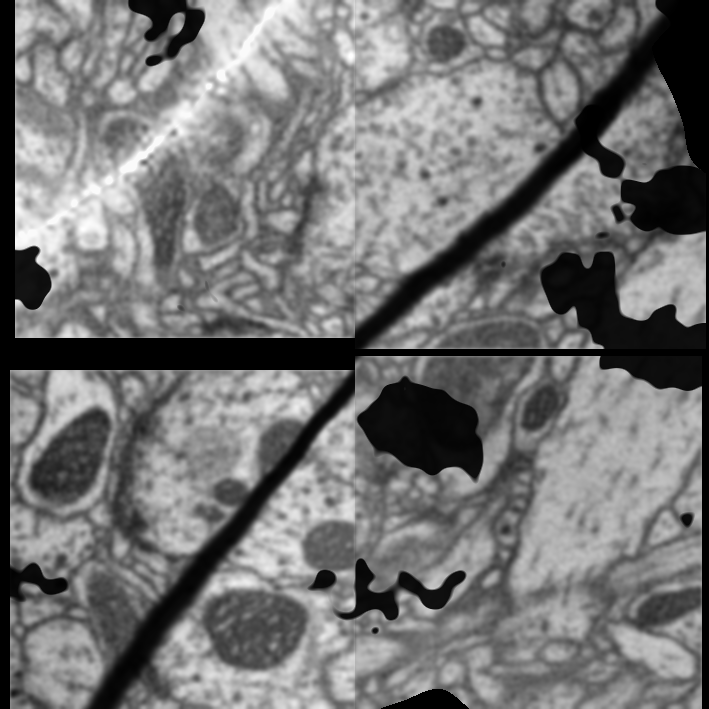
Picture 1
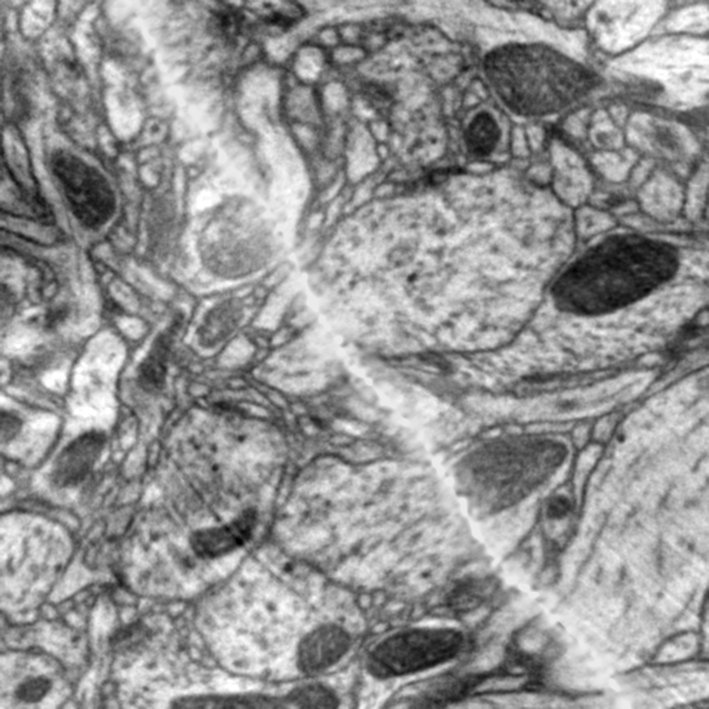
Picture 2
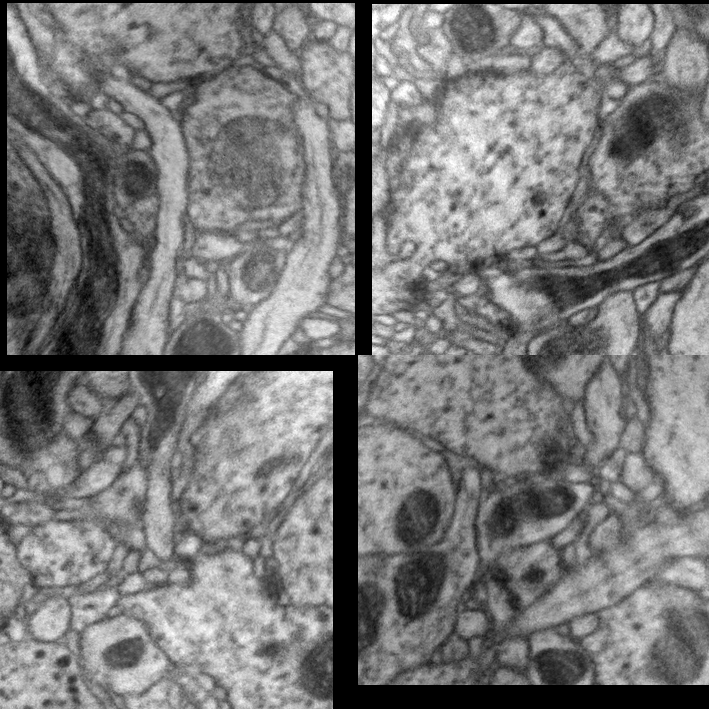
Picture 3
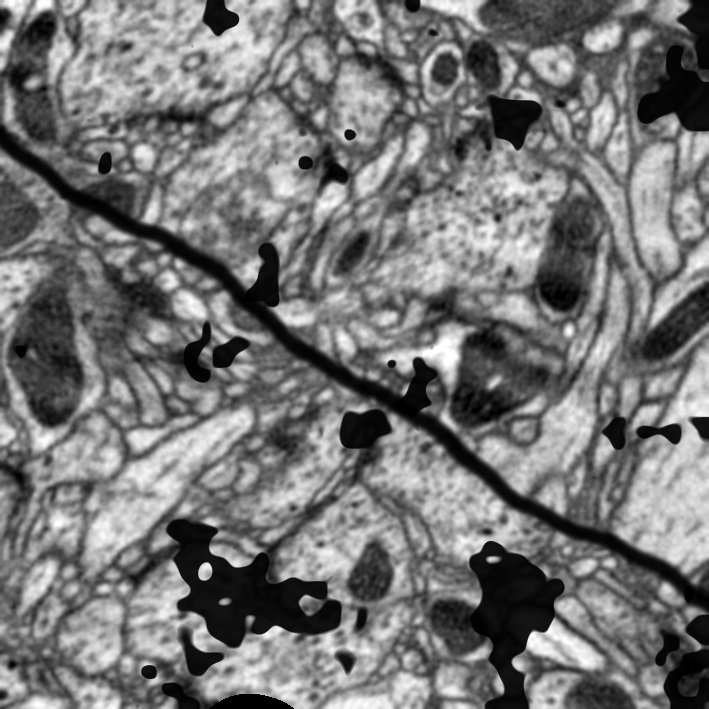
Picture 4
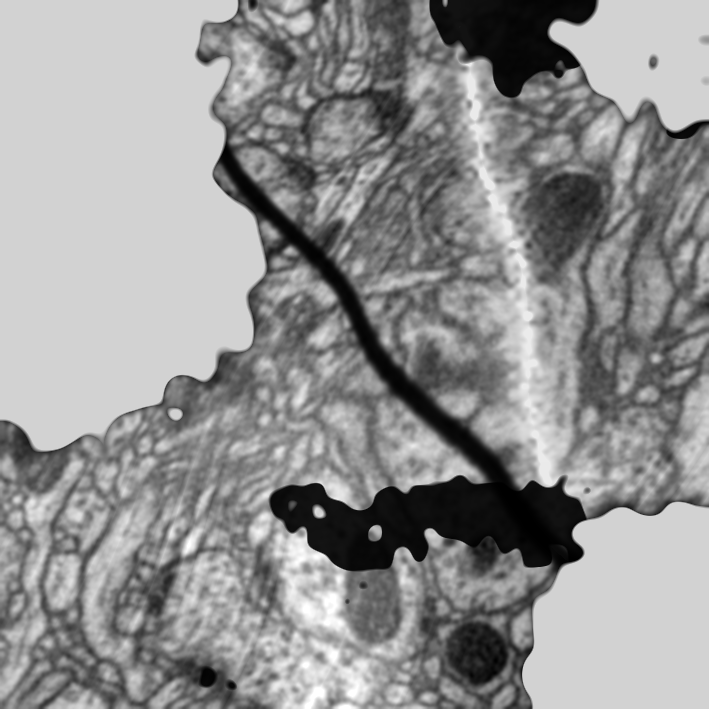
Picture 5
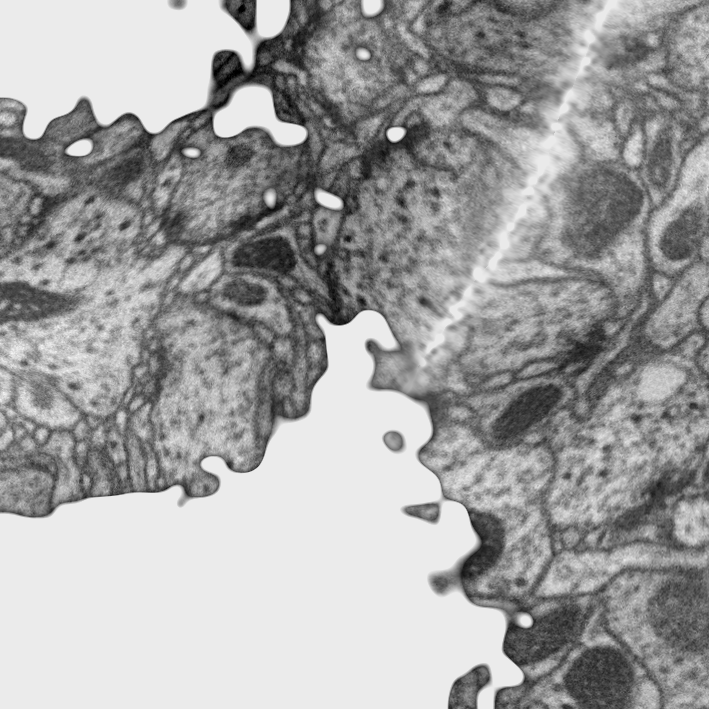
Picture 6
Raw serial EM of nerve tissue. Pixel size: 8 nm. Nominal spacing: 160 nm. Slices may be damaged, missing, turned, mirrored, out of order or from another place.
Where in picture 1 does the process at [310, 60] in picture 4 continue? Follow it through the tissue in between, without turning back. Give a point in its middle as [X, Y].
[285, 38]

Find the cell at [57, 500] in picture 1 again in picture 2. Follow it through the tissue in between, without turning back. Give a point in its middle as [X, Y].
[93, 408]

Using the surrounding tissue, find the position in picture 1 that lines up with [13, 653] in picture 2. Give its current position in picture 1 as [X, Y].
[61, 619]

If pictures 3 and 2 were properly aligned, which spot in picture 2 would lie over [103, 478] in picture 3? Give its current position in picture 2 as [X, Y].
[83, 481]

